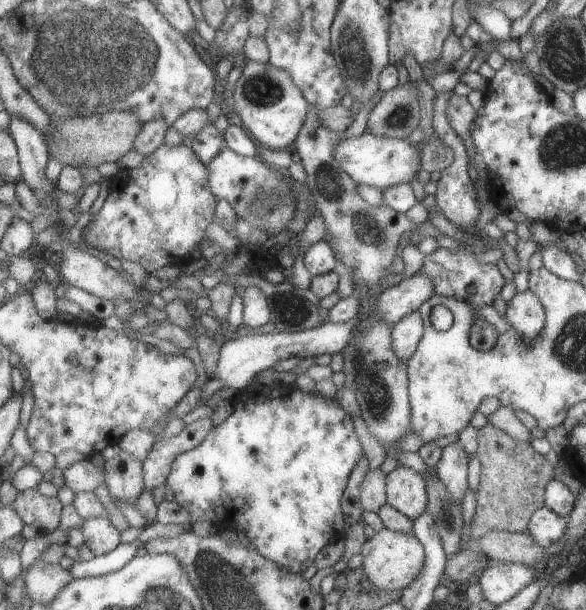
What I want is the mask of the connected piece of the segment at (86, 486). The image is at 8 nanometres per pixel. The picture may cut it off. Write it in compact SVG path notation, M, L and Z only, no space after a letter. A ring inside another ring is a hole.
M84 459L83 461L74 462L68 469L63 470L66 485L74 494L80 492L92 491L105 483L106 470L105 468L97 468Z

